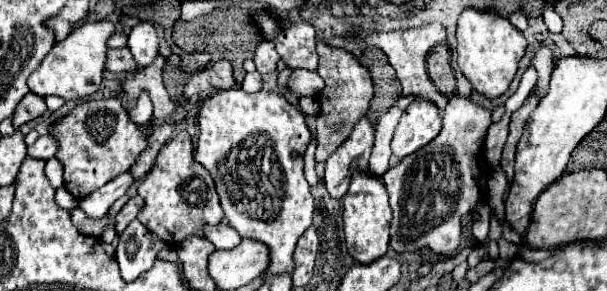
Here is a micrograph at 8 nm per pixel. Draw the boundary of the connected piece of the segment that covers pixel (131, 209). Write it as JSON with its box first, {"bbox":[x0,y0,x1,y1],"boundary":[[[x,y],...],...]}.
{"bbox":[116,197,144,233],"boundary":[[[132,197],[124,207],[122,207],[122,211],[118,213],[118,217],[116,217],[116,231],[120,233],[130,221],[134,221],[136,219],[136,215],[140,213],[140,209],[144,207],[144,201],[142,201],[142,197]]]}

